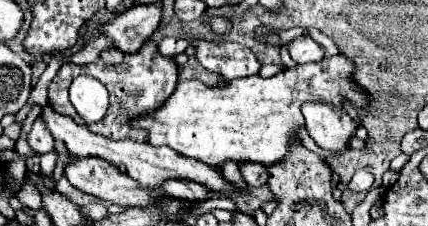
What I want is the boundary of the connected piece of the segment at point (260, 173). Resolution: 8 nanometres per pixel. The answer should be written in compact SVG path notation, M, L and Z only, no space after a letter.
M244 161L244 163L238 163L240 167L240 173L244 177L244 181L252 187L258 187L258 185L264 185L268 181L268 171L264 165L258 165L258 163L250 163L250 161Z

